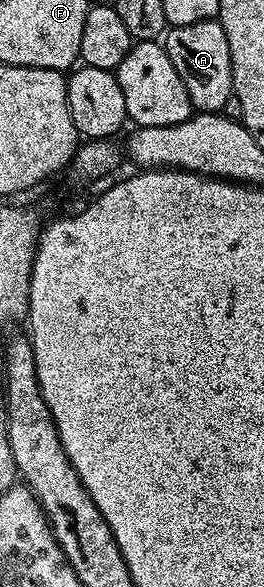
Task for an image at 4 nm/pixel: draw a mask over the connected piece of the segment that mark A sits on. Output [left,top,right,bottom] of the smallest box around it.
[165,19,233,113]

